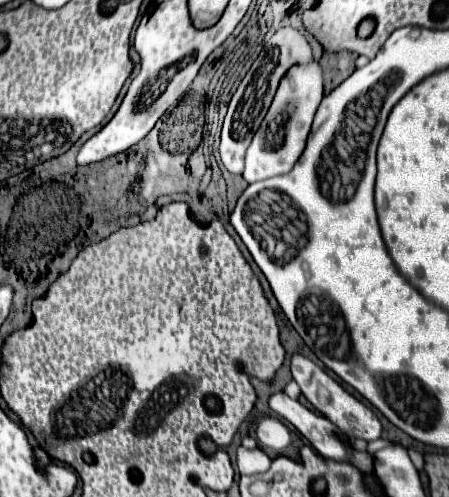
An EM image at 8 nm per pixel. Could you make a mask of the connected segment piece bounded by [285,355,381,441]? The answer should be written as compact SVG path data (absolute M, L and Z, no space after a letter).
M293 355L291 359L291 373L293 373L293 379L297 381L291 381L287 383L285 387L285 393L291 397L291 399L299 399L299 395L303 393L305 399L323 415L327 417L335 427L339 427L345 435L349 437L359 437L359 439L365 439L365 441L373 441L373 439L379 439L381 435L381 423L379 419L375 417L375 413L363 405L359 399L355 399L351 393L347 393L335 379L331 379L319 365L315 365L313 361L309 361L307 357L303 355Z

